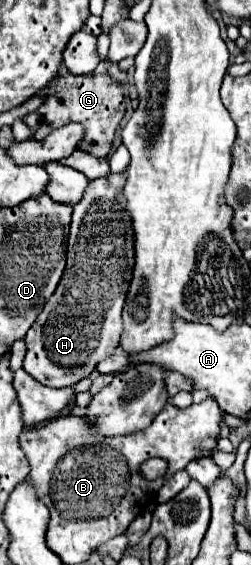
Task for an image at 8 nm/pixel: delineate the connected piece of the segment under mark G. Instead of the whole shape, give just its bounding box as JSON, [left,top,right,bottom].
[23,66,125,158]

